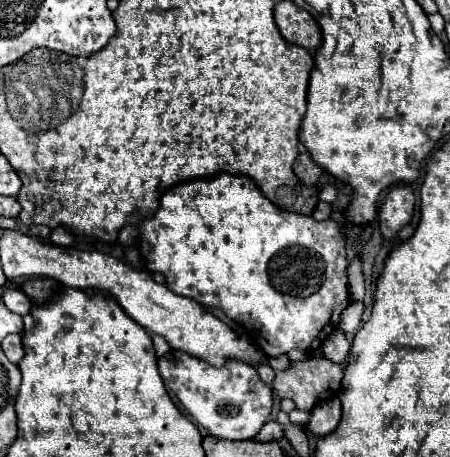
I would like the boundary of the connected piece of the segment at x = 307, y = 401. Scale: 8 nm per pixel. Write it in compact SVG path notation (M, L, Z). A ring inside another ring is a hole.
M307 358L301 362L291 362L291 366L287 370L275 370L275 378L273 378L271 388L279 398L291 398L299 410L309 412L313 408L313 404L317 404L319 400L327 400L327 398L337 396L339 386L341 386L341 378L343 378L341 364L335 364L327 358Z

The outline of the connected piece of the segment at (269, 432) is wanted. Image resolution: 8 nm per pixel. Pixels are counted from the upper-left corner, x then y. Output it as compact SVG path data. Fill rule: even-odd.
M267 422L265 426L263 426L263 430L259 432L259 436L257 438L253 438L253 440L281 440L281 436L283 436L283 430L281 430L281 426L277 424L277 422Z

